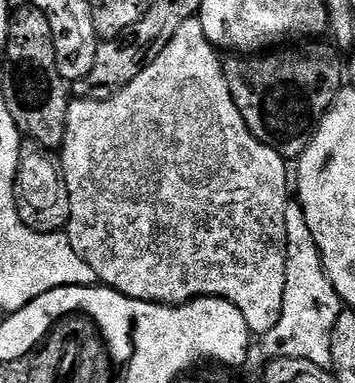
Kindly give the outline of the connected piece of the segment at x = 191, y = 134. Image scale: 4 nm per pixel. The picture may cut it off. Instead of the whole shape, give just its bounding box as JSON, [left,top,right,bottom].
[58,17,290,336]

